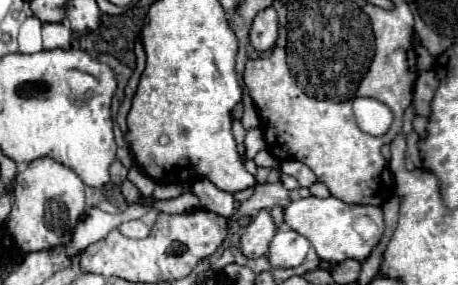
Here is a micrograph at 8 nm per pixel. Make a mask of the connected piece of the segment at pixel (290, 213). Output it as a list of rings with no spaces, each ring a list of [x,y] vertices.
[[[306,197],[292,201],[284,209],[284,223],[310,241],[320,261],[334,265],[334,263],[342,263],[344,259],[364,261],[370,255],[372,247],[382,237],[384,213],[382,207],[378,205],[348,205],[334,197],[328,199]]]

